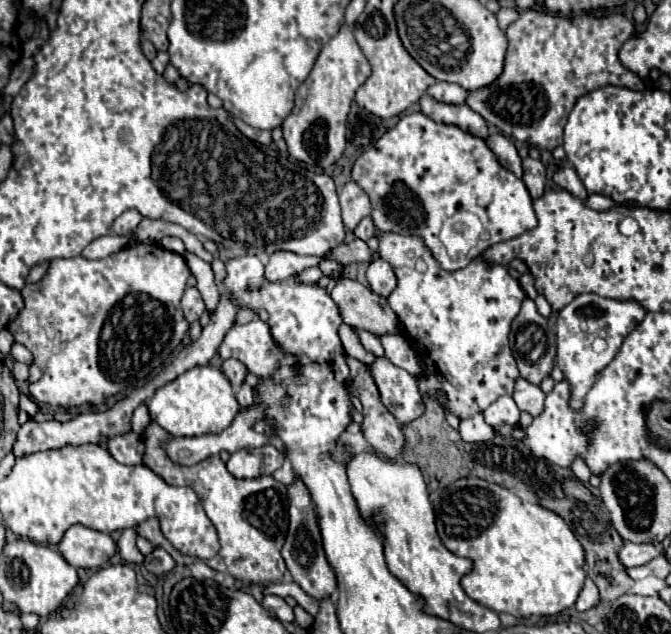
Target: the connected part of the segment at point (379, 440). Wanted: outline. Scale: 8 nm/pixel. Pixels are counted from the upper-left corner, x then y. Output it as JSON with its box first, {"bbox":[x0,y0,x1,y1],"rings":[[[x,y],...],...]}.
{"bbox":[350,358,406,460],"rings":[[[350,358],[350,378],[350,386],[360,392],[360,402],[364,406],[362,434],[382,458],[400,460],[406,444],[404,432],[394,416],[390,416],[390,412],[384,408],[378,386],[368,368],[362,362]]]}

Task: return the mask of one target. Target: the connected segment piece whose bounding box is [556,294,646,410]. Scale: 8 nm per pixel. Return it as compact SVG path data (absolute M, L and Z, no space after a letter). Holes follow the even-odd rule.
M598 294L576 296L574 302L570 302L566 308L562 308L558 312L558 320L556 320L556 328L558 328L556 366L562 370L564 380L570 384L570 408L572 410L584 408L584 398L586 398L588 390L598 380L600 372L616 358L622 342L644 320L644 316L646 316L646 310L634 300L618 302L618 300L602 298ZM598 336L602 336L606 340L604 352L594 352L594 348L592 348L592 342Z

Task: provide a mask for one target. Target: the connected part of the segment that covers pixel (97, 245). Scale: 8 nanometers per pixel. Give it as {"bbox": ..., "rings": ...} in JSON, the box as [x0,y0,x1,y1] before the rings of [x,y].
{"bbox":[82,234,132,260],"rings":[[[108,234],[108,236],[102,236],[94,242],[90,242],[84,250],[82,250],[82,256],[88,258],[88,260],[100,260],[100,258],[106,258],[118,250],[122,250],[126,244],[130,244],[132,240],[126,240],[122,236],[114,236],[114,234]]]}

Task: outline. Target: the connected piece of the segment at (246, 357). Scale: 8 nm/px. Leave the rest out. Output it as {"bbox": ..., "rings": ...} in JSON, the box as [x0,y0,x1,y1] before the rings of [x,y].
{"bbox":[220,320,290,378],"rings":[[[252,320],[248,324],[234,324],[220,348],[222,360],[234,358],[246,366],[246,370],[258,378],[270,376],[278,364],[290,364],[290,356],[282,356],[282,350],[270,340],[270,328],[262,320]]]}

